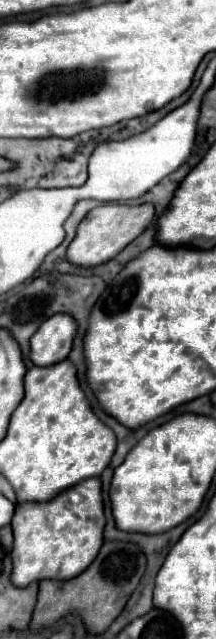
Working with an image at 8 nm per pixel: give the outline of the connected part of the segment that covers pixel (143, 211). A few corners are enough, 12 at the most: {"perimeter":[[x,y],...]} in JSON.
{"perimeter":[[99,205],[79,223],[67,261],[111,261],[153,219],[153,205]]}

